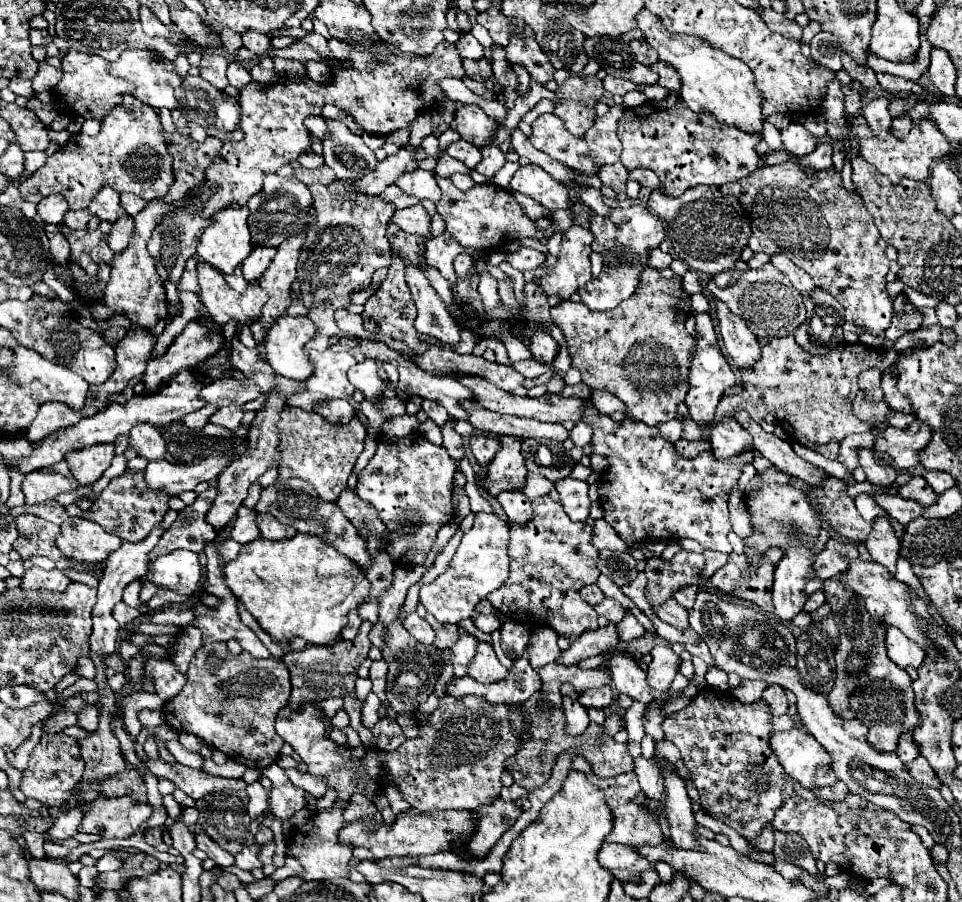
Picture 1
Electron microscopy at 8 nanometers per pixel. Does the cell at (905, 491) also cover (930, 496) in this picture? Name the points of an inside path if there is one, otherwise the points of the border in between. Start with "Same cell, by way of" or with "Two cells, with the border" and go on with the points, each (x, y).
Same cell, by way of (918, 494)

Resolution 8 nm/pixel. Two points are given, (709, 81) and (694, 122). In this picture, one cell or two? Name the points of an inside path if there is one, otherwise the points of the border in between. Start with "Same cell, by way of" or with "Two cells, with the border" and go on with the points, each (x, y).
Two cells, with the border (679, 92), (681, 100), (693, 112), (710, 112), (718, 121), (728, 125), (735, 125), (737, 128), (749, 131), (750, 133), (761, 133)

